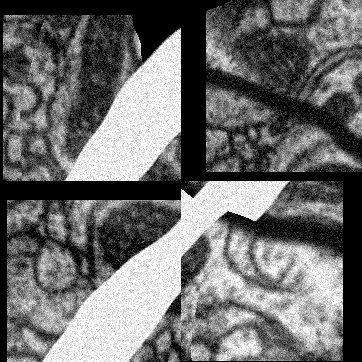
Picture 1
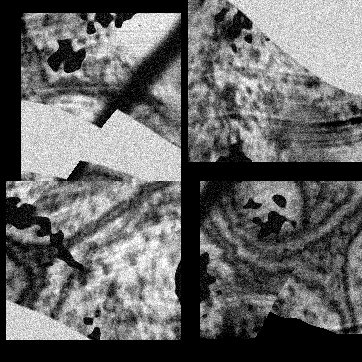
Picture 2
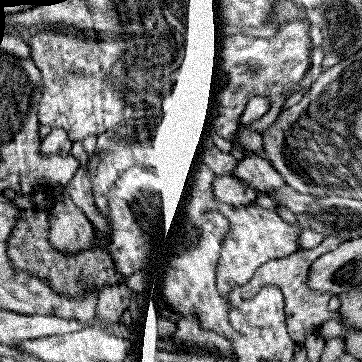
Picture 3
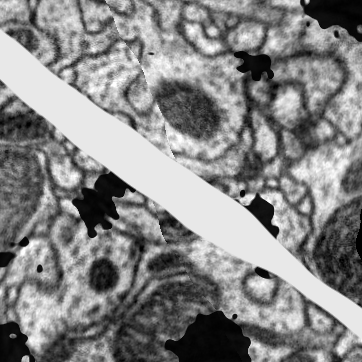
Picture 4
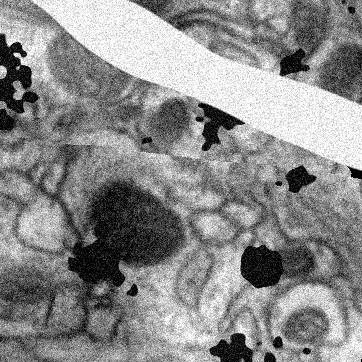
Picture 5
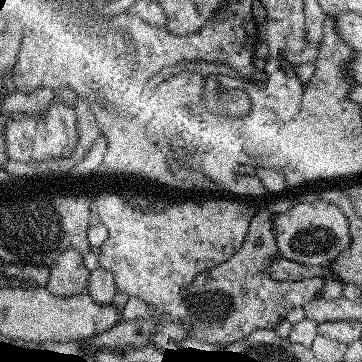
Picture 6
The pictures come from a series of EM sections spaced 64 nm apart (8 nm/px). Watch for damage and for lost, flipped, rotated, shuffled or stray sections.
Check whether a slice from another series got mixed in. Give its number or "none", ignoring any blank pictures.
2

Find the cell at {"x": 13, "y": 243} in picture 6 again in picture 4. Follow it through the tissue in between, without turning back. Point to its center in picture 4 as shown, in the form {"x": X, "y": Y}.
{"x": 323, "y": 77}

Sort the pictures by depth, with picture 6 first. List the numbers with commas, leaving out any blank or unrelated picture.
6, 5, 1, 3, 4

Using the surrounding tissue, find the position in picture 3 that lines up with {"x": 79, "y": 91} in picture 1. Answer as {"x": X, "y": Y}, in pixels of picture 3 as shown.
{"x": 313, "y": 109}

